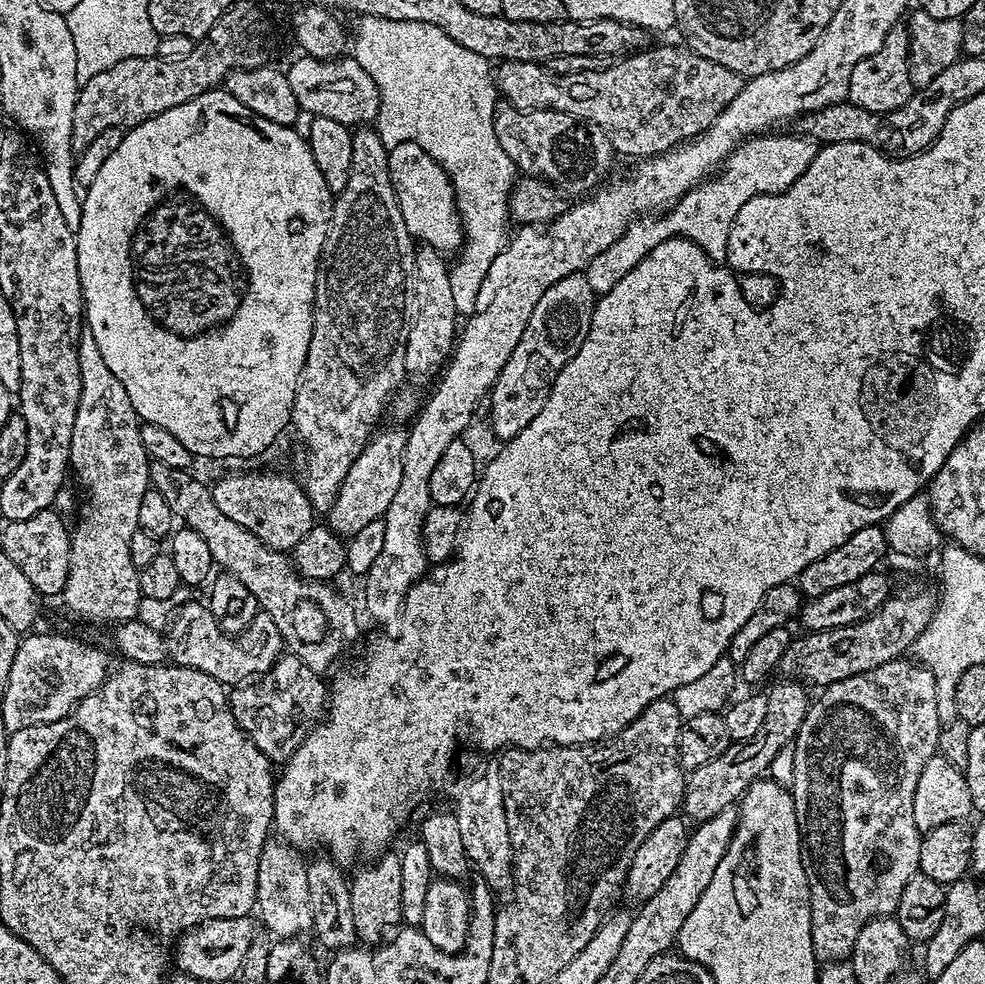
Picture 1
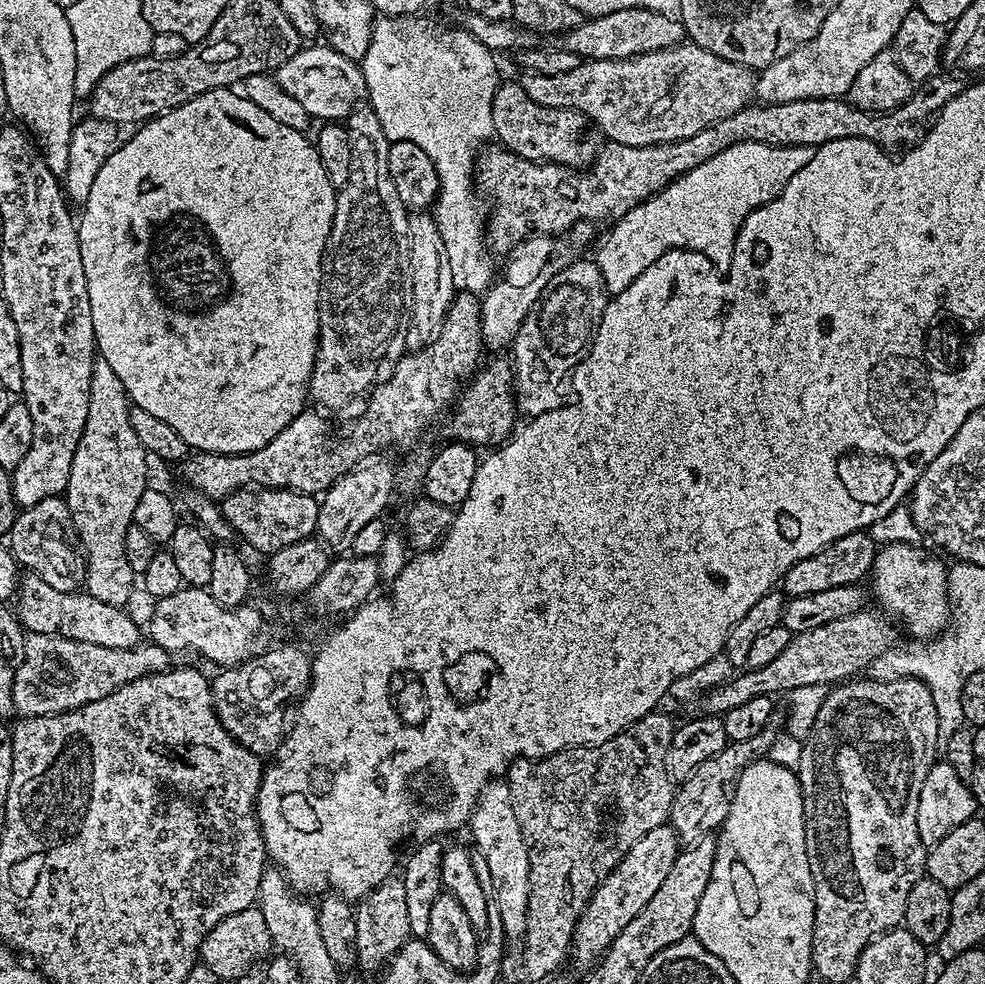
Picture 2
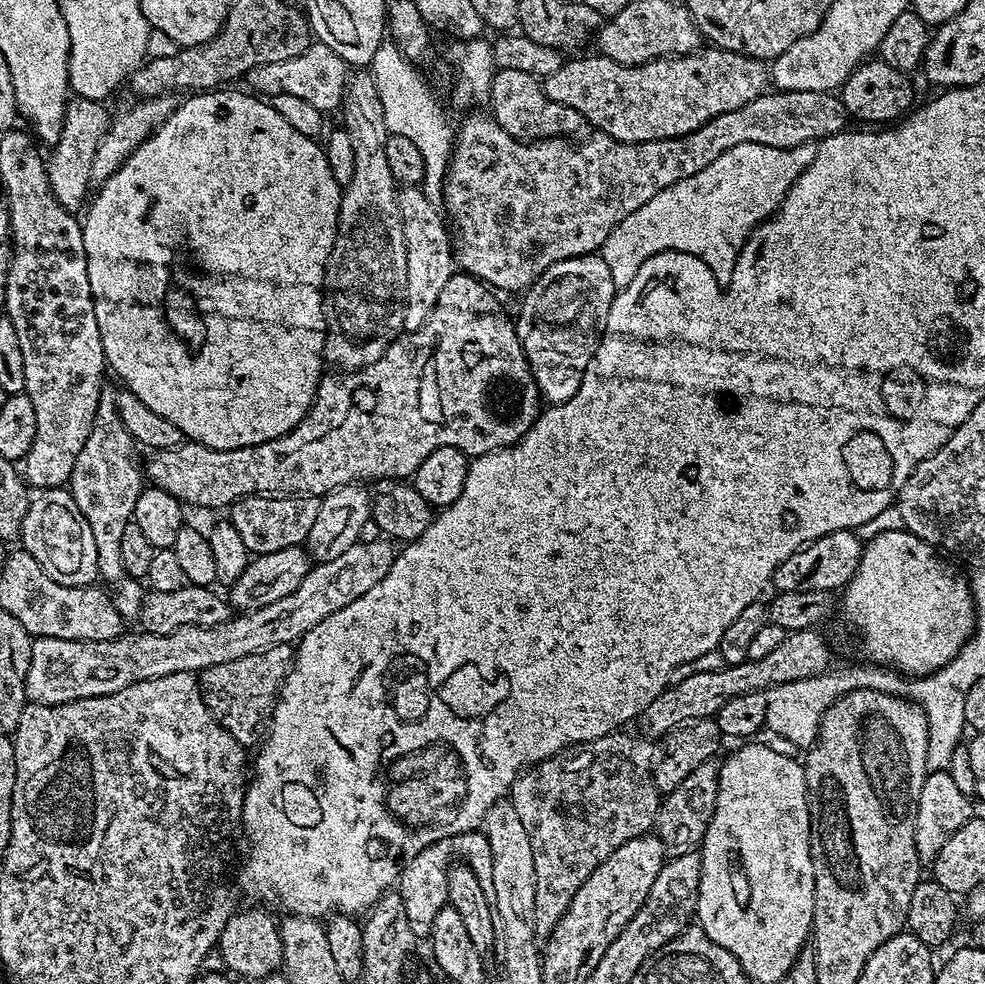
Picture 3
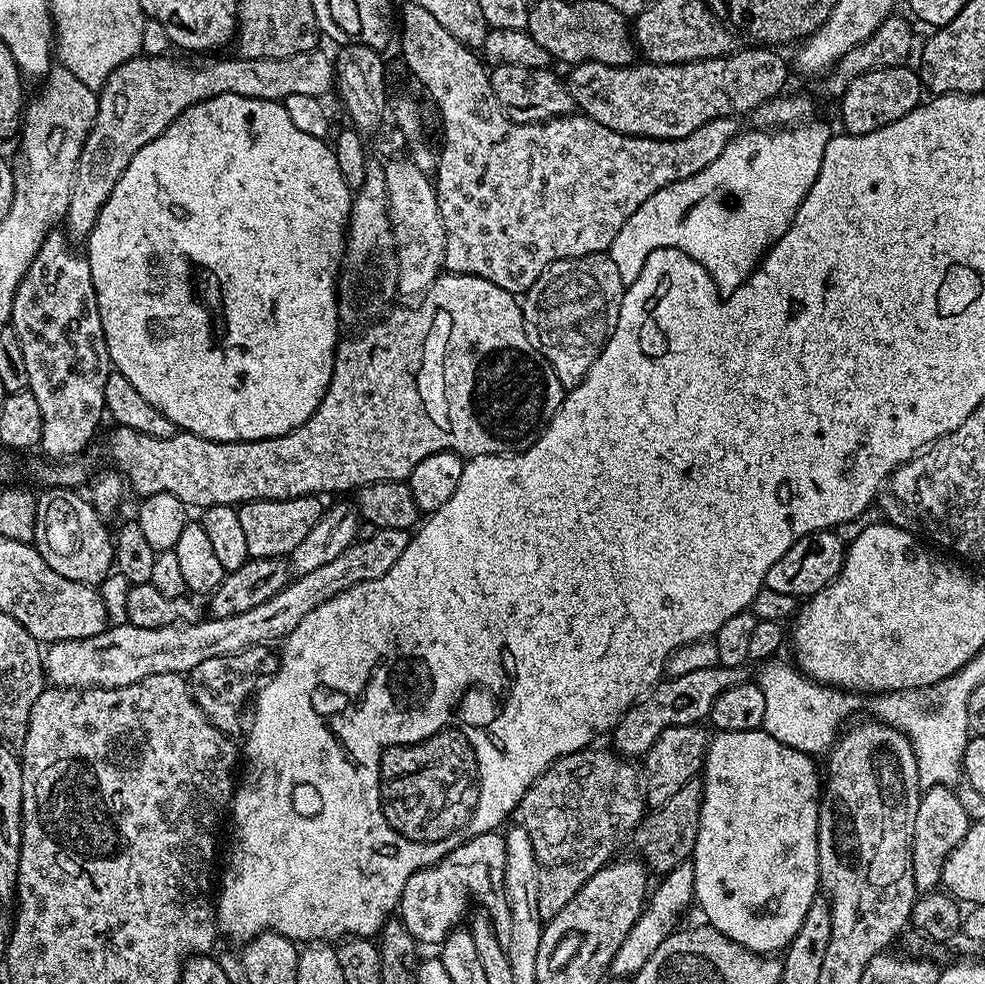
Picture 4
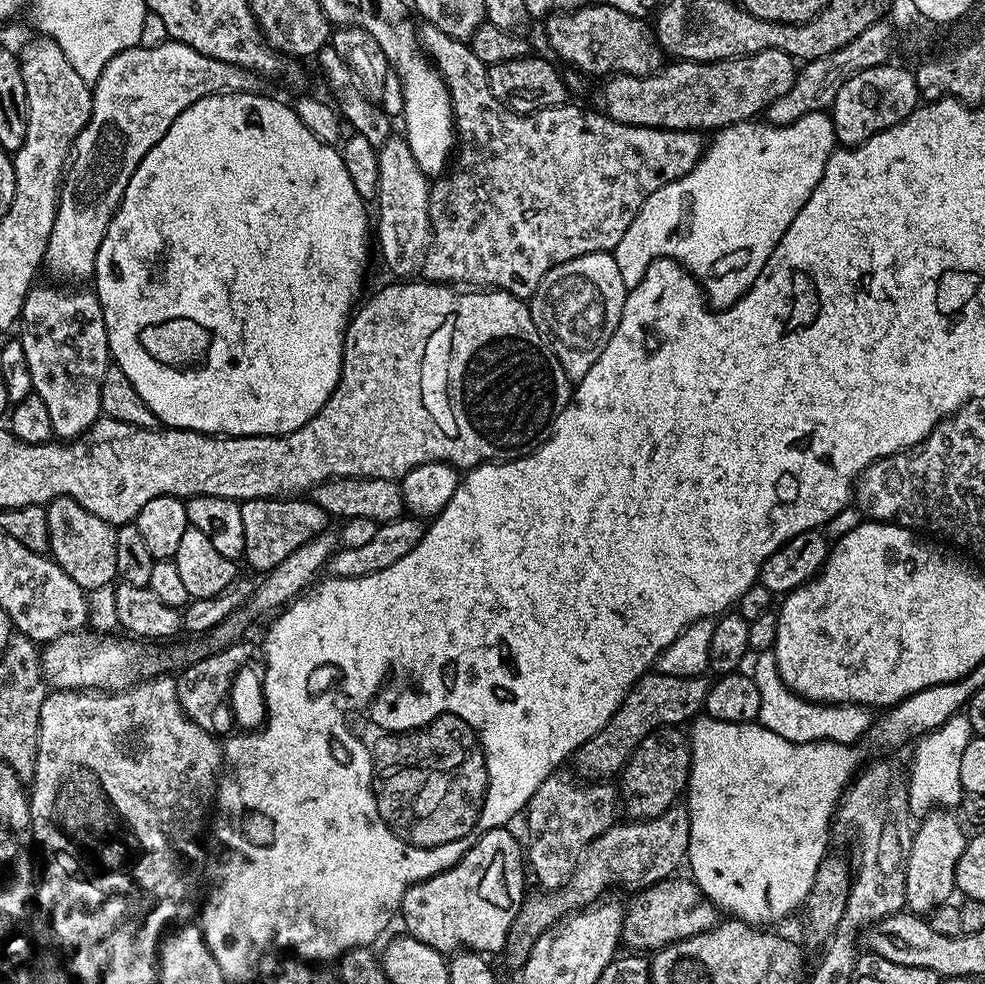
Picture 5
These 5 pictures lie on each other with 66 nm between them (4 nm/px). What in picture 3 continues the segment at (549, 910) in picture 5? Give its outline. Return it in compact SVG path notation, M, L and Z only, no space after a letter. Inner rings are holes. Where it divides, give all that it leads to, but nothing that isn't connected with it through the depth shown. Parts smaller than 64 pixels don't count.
M715 759L707 760L702 762L702 766L698 766L698 770L690 770L684 781L678 782L676 789L661 799L654 835L660 839L669 857L690 854L699 849L700 843L704 841L706 826L710 824L710 818L714 814L719 777L720 764Z

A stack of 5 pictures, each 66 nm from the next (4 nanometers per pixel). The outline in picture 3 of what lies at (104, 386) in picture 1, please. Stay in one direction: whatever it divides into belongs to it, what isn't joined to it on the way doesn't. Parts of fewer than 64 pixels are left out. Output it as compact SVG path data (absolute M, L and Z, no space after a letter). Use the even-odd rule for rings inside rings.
M108 391L100 393L90 438L86 438L86 446L82 446L82 454L78 454L74 462L70 491L74 502L78 502L84 520L90 522L90 530L94 530L94 544L98 546L99 579L119 582L125 579L122 533L128 524L133 523L134 506L146 487L146 476L142 471L142 460L136 457L138 445L130 430L122 426L122 418L118 416L116 392Z

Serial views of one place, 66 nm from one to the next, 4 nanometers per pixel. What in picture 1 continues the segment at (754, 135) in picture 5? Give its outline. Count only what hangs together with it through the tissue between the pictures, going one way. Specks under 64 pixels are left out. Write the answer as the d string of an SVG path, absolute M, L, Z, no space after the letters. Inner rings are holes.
M761 134L745 140L729 154L715 175L703 180L697 188L691 188L673 208L657 216L649 214L633 220L614 246L602 250L602 254L588 264L586 275L592 289L597 294L614 290L614 286L622 282L622 278L630 274L630 270L634 270L634 266L638 266L650 250L654 250L654 246L672 236L694 242L714 262L727 261L730 256L728 239L734 218L738 218L738 210L742 210L742 206L746 206L746 202L755 196L784 192L820 152L821 145L810 136L776 135L780 134Z

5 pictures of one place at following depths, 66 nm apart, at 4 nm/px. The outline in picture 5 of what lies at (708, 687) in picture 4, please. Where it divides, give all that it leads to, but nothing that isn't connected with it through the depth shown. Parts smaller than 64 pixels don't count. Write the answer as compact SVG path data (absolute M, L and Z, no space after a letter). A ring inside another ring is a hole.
M657 670L642 677L640 683L628 693L620 709L612 715L610 722L606 722L604 729L594 734L594 738L590 738L574 753L575 775L592 782L615 777L623 769L630 754L634 754L634 750L651 732L669 726L687 725L703 709L709 685L709 681L703 679L705 677L700 674L665 676Z

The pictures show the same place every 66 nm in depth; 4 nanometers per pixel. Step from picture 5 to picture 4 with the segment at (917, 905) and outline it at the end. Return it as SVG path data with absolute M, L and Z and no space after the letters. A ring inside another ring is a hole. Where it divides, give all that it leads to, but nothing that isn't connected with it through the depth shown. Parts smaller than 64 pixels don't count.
M939 784L923 789L912 827L912 874L917 893L935 892L941 887L942 866L950 850L962 842L969 823L966 810L962 810L962 802L958 802L951 787Z

